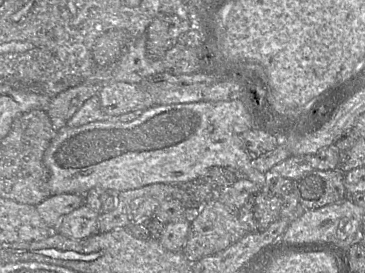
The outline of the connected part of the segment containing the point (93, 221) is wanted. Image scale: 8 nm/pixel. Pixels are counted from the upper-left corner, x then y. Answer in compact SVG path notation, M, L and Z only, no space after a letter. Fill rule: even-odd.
M82 204L79 208L62 216L53 228L54 231L74 239L82 239L98 232L98 216L96 212Z

